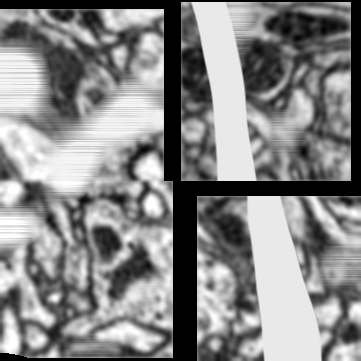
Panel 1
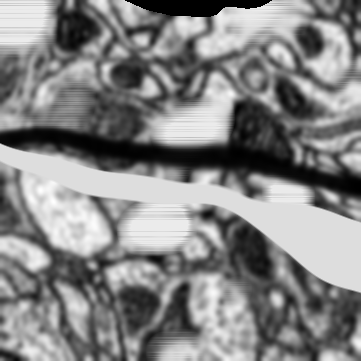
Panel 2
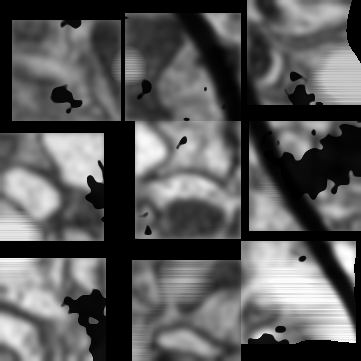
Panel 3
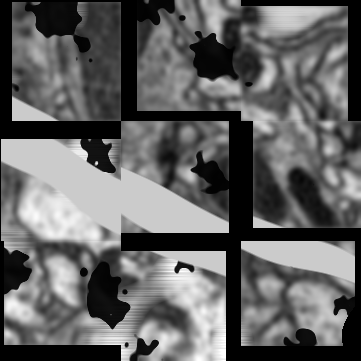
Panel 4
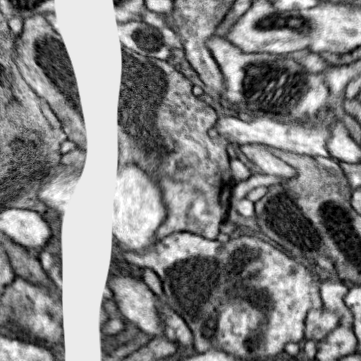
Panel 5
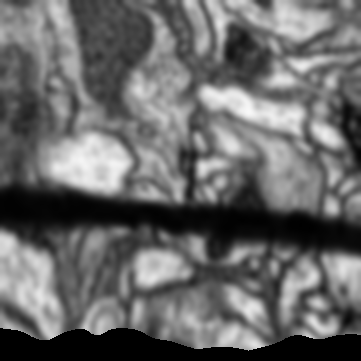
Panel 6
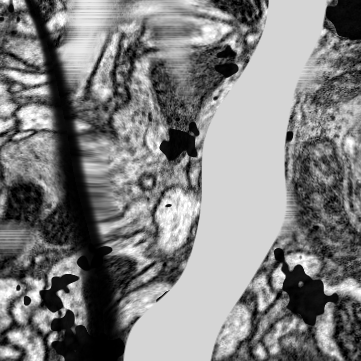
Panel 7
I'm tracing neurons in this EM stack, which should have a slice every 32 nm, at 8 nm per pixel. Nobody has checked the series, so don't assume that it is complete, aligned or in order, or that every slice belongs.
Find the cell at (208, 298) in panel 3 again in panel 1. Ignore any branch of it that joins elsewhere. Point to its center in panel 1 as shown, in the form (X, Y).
(159, 277)

